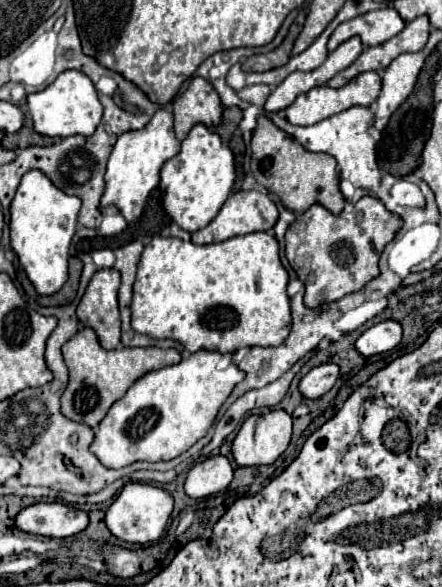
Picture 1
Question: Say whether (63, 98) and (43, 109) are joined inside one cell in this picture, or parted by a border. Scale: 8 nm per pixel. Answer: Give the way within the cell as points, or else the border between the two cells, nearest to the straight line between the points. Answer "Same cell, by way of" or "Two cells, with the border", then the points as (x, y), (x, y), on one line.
Same cell, by way of (45, 111)

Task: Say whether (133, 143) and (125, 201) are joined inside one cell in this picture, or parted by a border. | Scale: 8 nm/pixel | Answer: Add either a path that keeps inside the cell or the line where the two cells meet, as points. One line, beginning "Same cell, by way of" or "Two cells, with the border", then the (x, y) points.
Same cell, by way of (132, 172)

